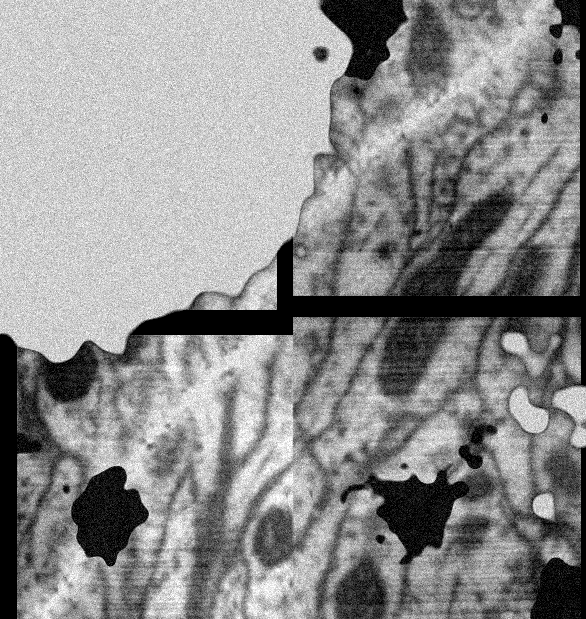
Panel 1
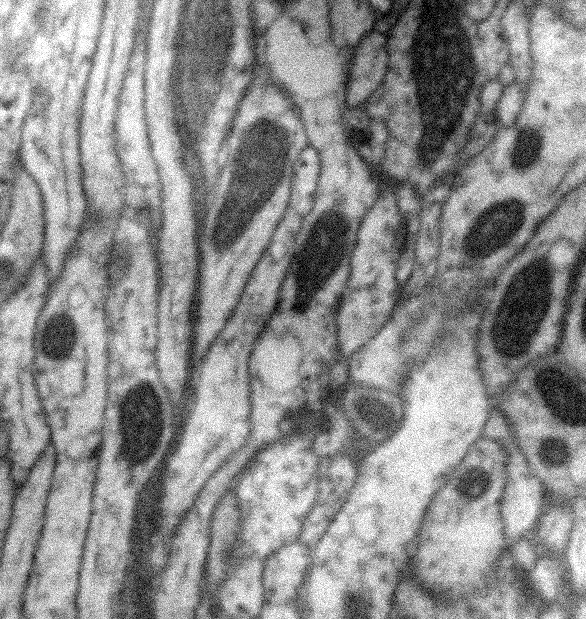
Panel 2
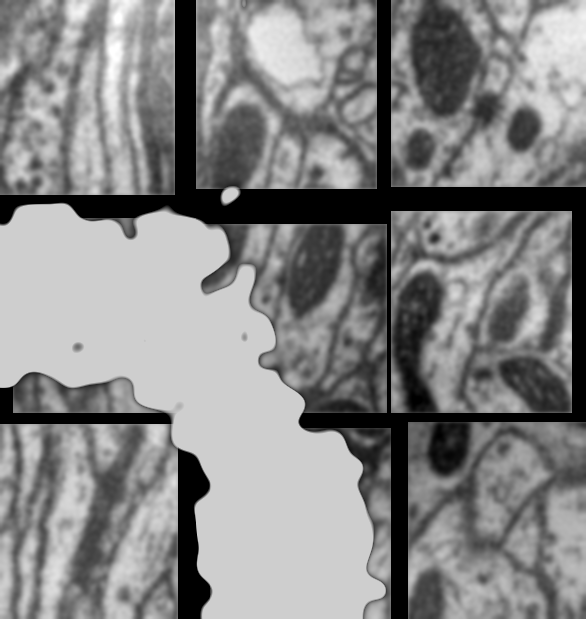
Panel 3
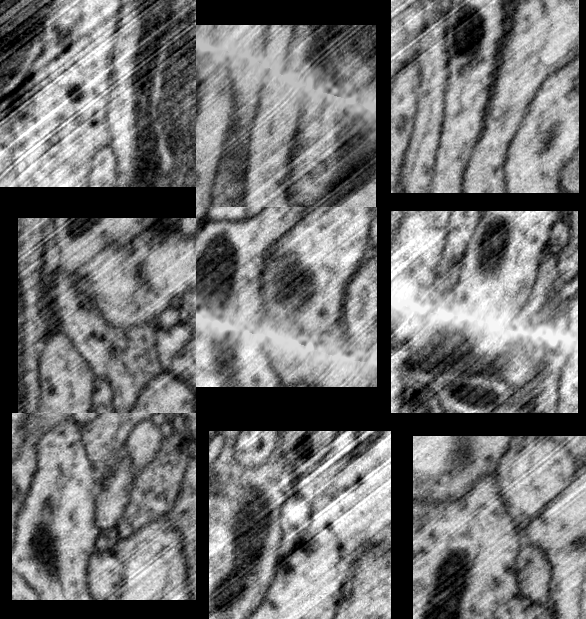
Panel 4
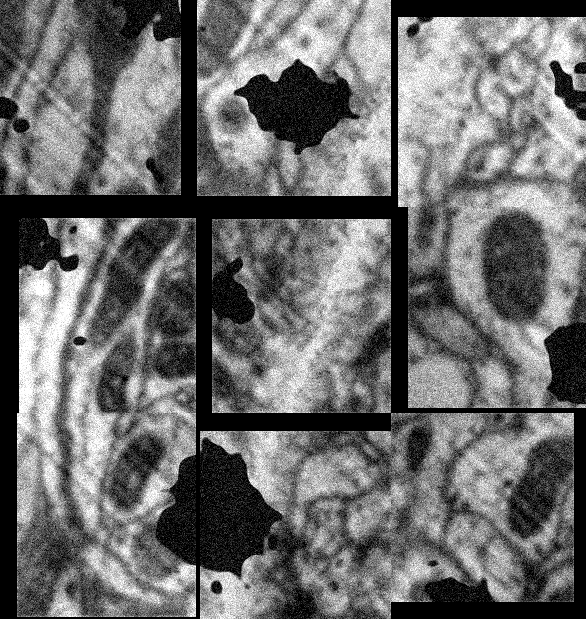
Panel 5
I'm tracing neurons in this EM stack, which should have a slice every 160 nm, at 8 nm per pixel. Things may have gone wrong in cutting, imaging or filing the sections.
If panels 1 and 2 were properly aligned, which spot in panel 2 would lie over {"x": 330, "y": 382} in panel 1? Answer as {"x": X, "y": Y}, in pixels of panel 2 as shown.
{"x": 327, "y": 384}

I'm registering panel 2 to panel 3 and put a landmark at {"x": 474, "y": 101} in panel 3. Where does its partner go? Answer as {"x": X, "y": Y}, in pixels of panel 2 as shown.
{"x": 474, "y": 121}

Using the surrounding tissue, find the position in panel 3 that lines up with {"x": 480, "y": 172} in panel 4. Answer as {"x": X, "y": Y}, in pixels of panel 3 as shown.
{"x": 68, "y": 606}

